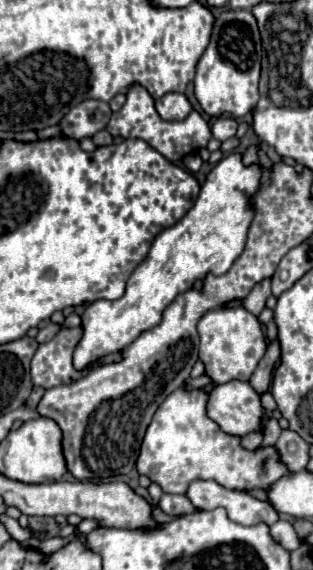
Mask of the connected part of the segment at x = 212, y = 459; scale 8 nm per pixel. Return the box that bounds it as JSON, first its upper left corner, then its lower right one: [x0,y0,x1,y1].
[136,390,292,494]

